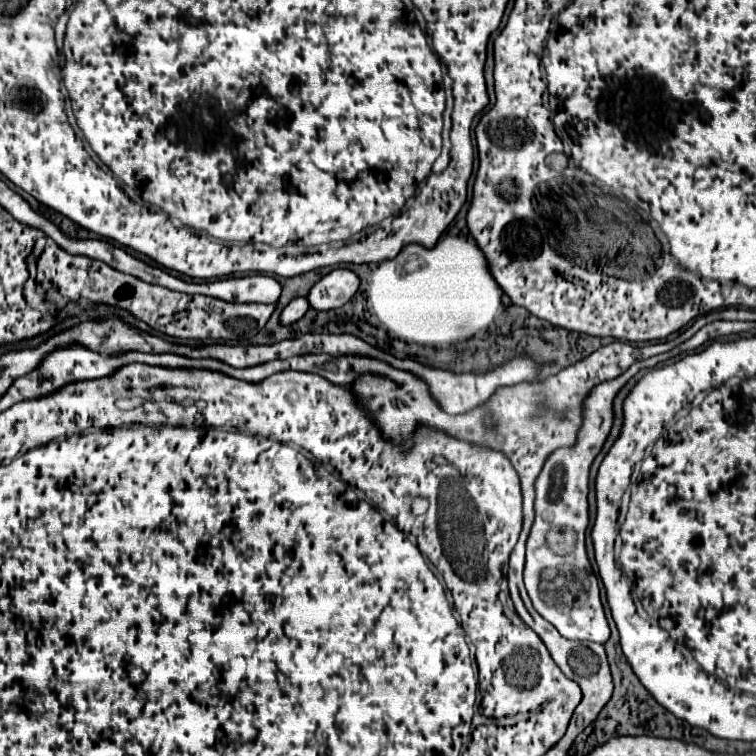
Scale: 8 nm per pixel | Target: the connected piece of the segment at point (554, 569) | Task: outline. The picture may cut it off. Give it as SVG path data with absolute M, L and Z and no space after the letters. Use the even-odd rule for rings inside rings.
M715 321L699 329L689 341L681 343L673 351L667 351L663 355L655 355L651 359L639 361L627 369L627 373L619 375L615 381L607 381L603 385L597 385L591 391L591 397L587 397L585 415L583 415L583 427L579 431L577 443L571 449L557 449L547 459L547 465L543 467L543 473L537 477L535 491L535 523L531 529L531 535L527 539L527 563L525 563L525 587L531 597L533 607L537 613L547 619L565 639L577 639L577 641L595 641L605 643L609 639L609 625L603 613L601 597L599 597L599 581L591 569L587 549L585 549L585 531L589 525L589 469L593 459L601 453L603 443L613 427L613 399L621 391L621 387L641 369L655 367L661 361L667 361L671 357L677 357L685 351L695 351L703 343L727 337L735 333L745 333L751 329L751 323L743 321ZM569 531L569 535L575 537L575 549L567 551L563 545L563 535Z

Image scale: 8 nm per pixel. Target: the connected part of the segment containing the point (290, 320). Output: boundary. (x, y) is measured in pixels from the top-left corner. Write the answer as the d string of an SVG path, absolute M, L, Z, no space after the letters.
M299 297L299 299L293 299L285 309L283 313L279 315L279 323L281 325L293 325L295 321L299 321L305 313L307 313L309 305L307 305L307 299L305 297Z

